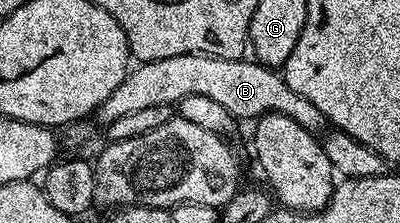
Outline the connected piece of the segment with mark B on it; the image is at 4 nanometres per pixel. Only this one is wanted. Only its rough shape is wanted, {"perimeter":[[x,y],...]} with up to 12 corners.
{"perimeter":[[171,55],[130,68],[95,110],[108,127],[187,95],[235,119],[282,113],[314,135],[319,107],[253,59]]}

